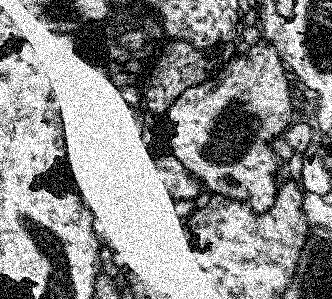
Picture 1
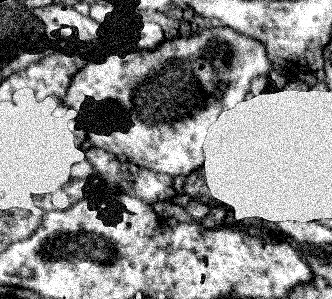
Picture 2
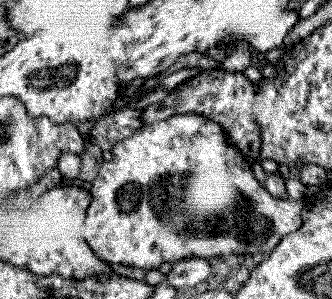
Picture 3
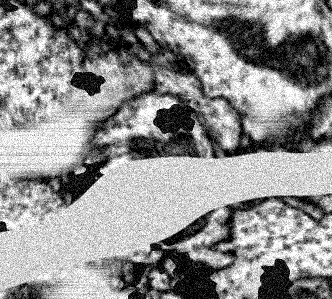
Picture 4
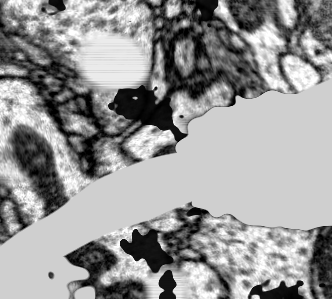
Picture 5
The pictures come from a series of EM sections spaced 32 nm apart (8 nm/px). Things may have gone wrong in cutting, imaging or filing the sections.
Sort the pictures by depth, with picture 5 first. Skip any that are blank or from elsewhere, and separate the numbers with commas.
5, 4, 1, 2, 3

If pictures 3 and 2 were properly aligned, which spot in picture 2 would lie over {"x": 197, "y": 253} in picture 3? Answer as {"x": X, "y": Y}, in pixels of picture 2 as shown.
{"x": 159, "y": 45}

